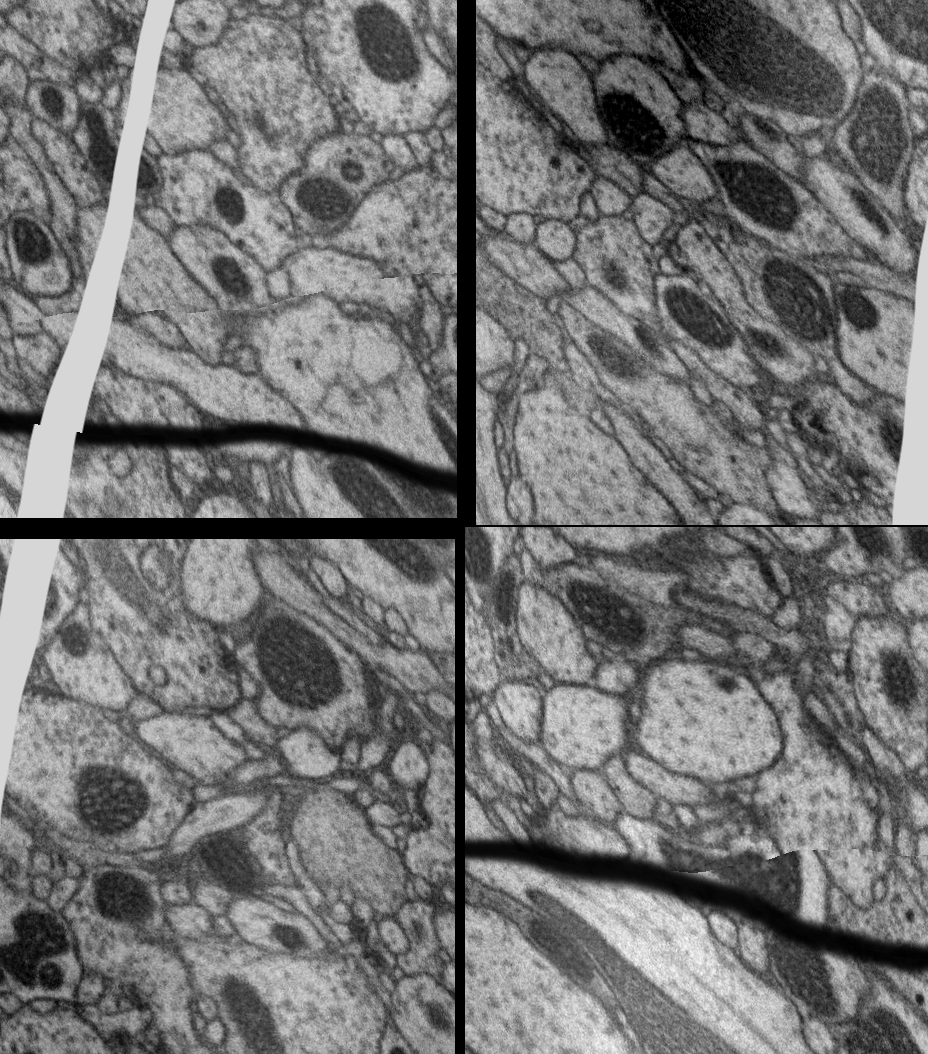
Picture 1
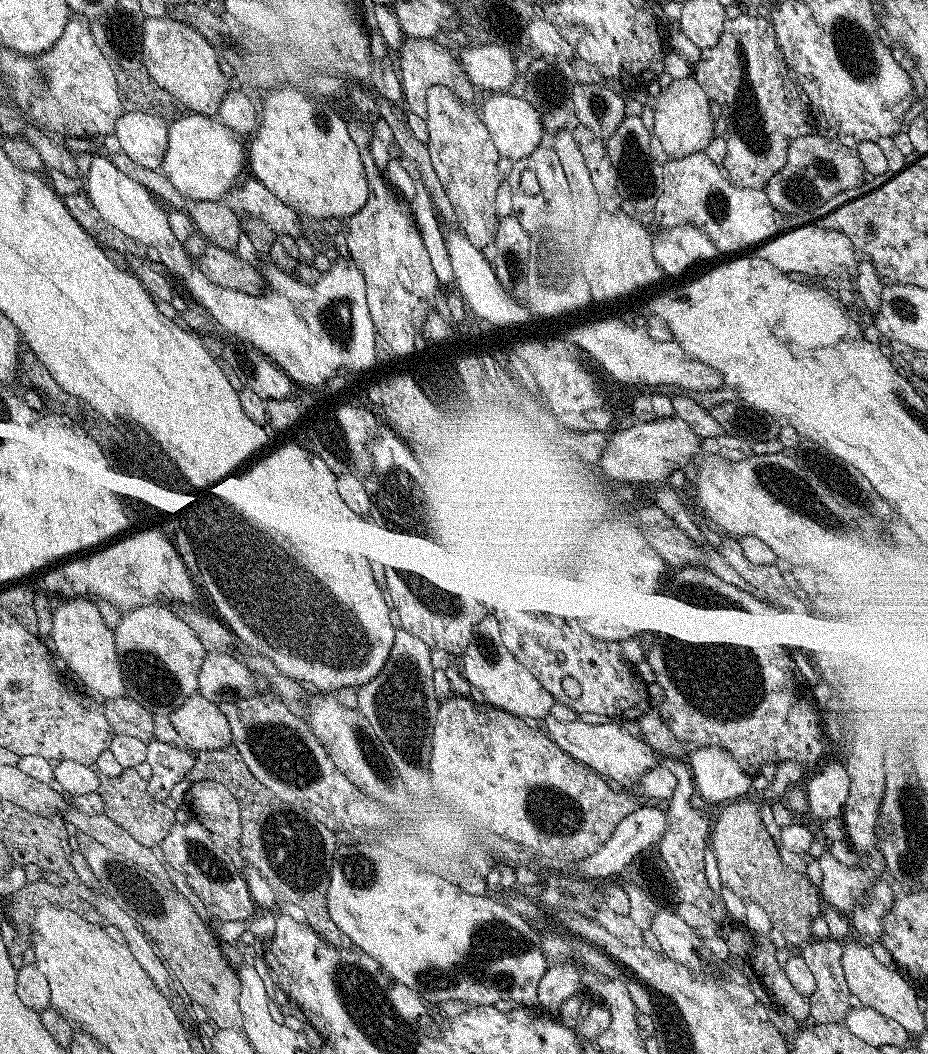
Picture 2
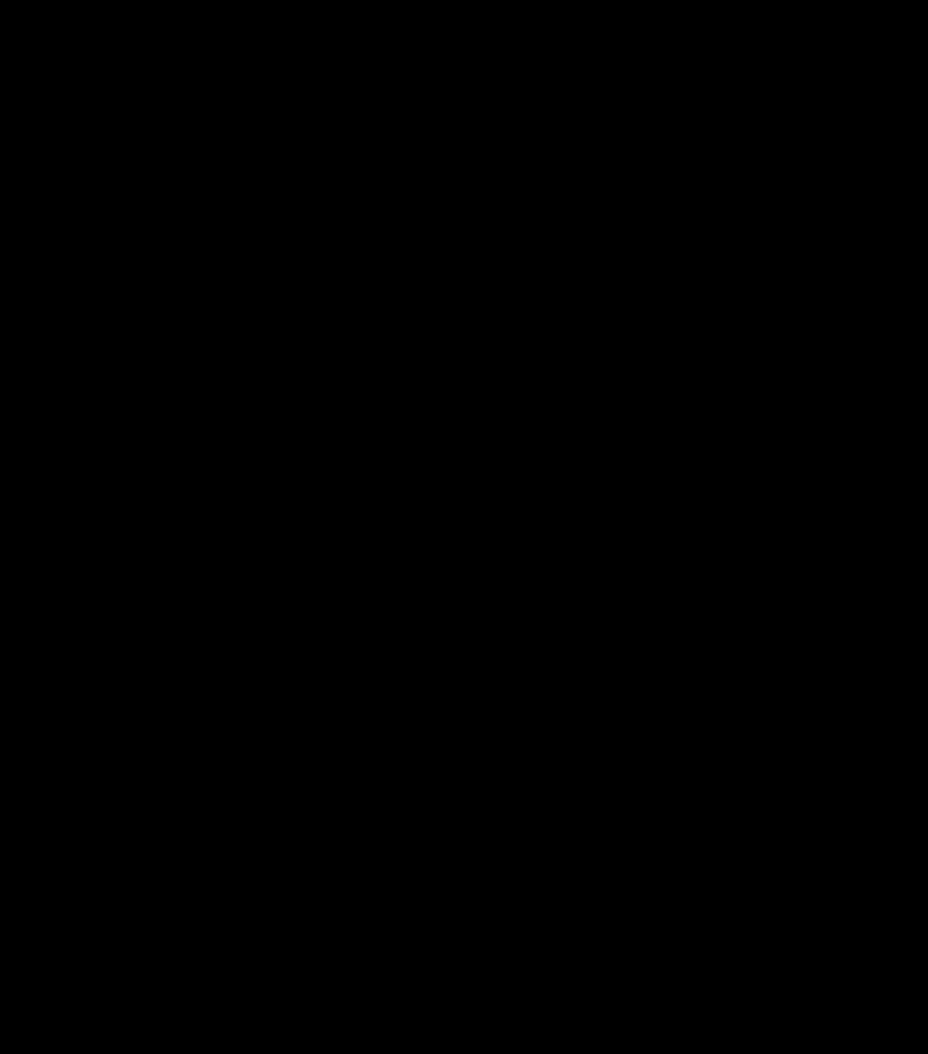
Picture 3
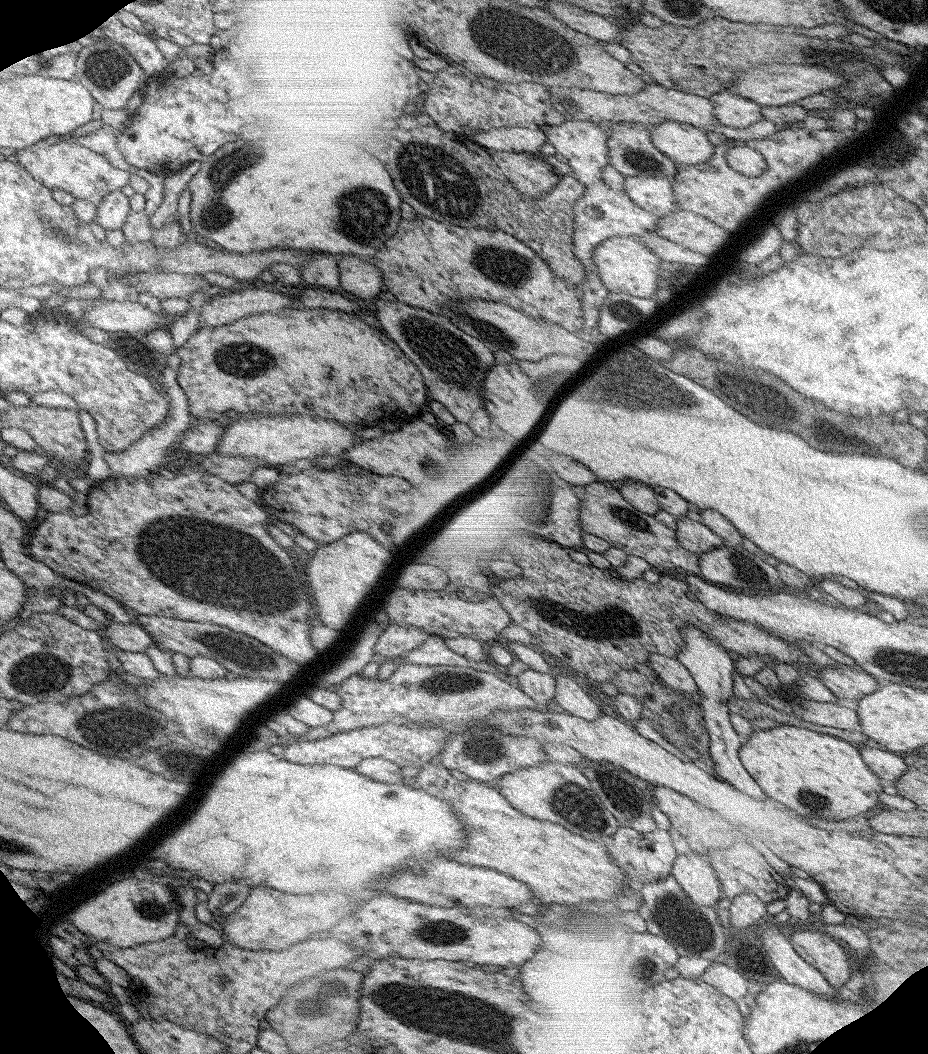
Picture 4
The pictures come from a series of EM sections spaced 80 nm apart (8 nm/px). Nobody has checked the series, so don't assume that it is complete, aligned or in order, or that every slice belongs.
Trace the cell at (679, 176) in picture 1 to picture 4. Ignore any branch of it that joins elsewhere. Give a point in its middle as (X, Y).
(623, 265)

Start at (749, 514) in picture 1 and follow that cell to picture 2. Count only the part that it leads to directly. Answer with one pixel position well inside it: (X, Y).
(234, 1047)

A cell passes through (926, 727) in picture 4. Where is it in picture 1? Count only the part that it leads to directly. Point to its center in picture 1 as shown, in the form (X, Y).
(581, 726)

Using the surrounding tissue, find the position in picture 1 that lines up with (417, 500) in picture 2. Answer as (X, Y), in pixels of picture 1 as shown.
(887, 1030)

